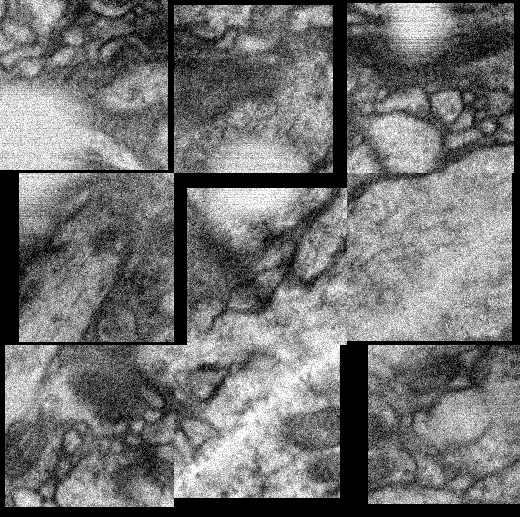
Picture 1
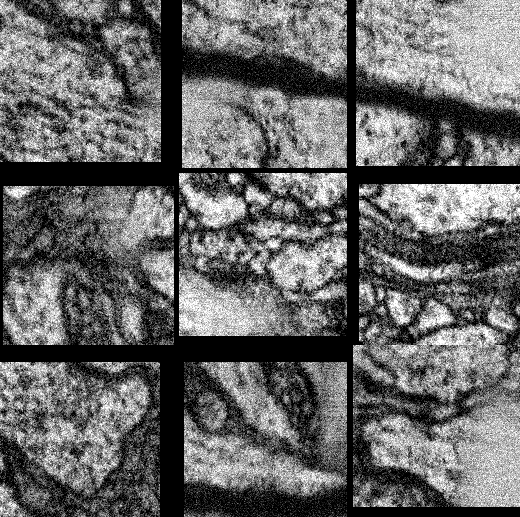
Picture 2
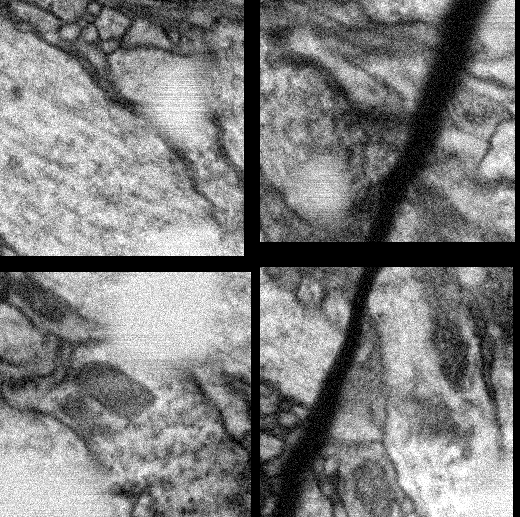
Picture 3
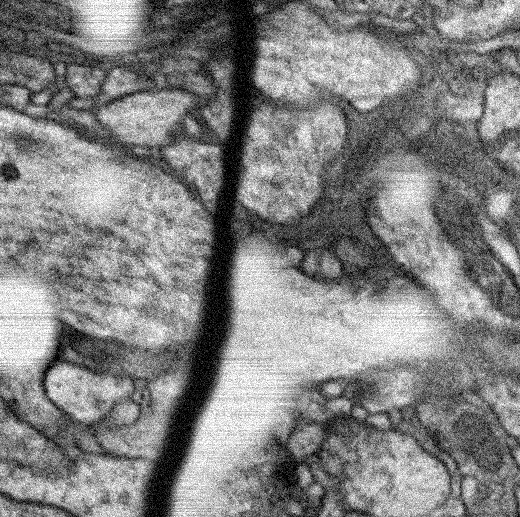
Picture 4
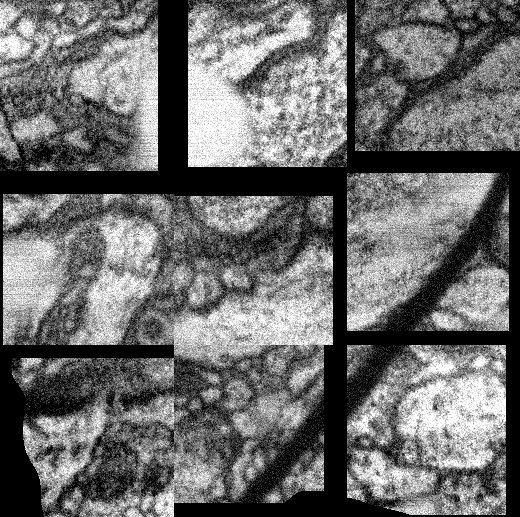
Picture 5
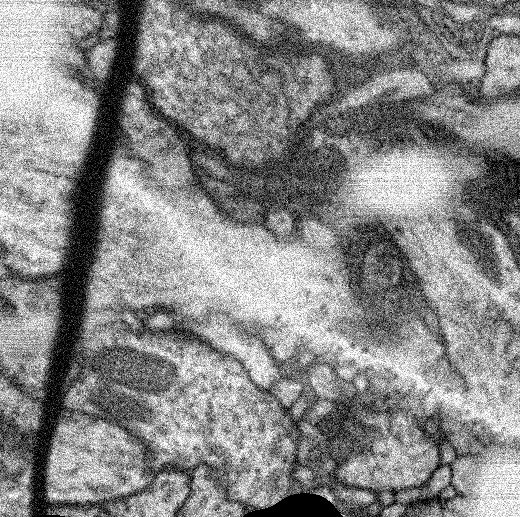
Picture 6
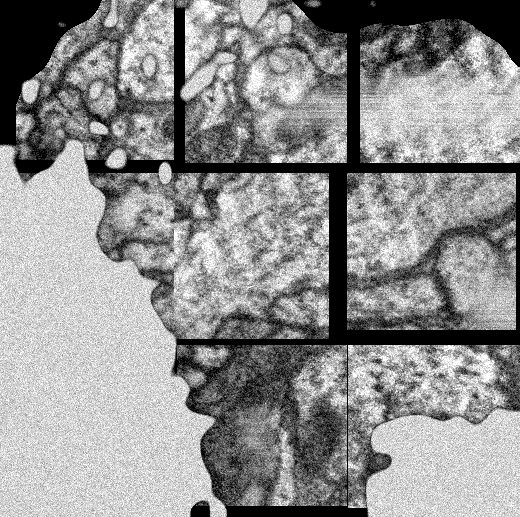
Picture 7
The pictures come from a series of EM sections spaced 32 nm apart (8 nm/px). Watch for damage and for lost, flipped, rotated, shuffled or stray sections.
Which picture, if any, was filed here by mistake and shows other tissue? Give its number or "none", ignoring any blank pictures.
none

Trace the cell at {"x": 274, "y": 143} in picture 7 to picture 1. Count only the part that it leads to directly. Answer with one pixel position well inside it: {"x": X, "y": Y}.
{"x": 413, "y": 390}

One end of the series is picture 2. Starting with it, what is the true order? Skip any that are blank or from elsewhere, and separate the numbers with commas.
2, 4, 5, 3, 6, 1, 7

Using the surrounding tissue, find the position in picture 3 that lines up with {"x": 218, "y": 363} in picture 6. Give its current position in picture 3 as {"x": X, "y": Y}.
{"x": 198, "y": 404}

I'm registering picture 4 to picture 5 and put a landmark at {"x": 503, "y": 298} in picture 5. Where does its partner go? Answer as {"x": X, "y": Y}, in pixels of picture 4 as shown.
{"x": 60, "y": 399}

